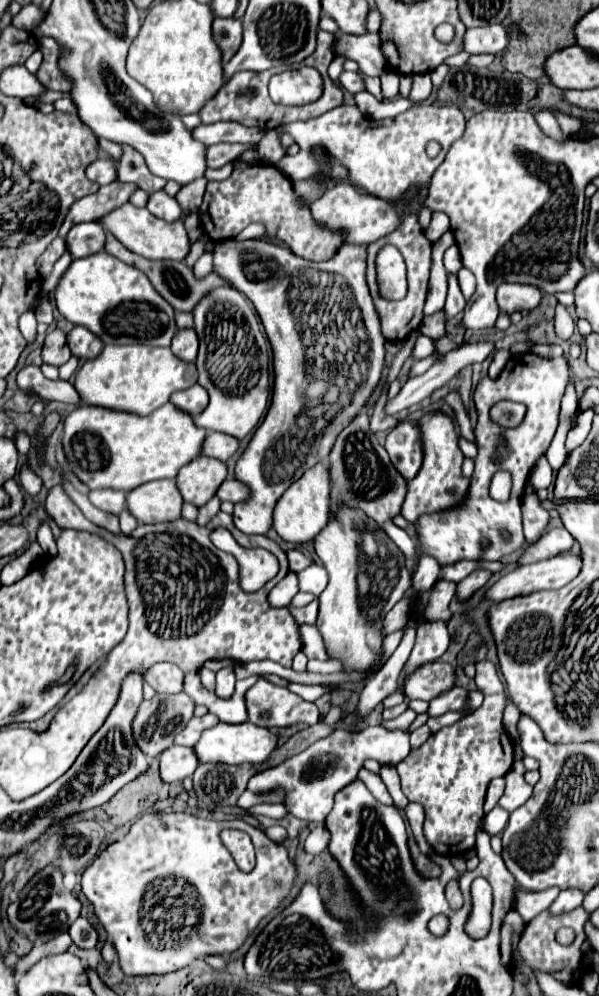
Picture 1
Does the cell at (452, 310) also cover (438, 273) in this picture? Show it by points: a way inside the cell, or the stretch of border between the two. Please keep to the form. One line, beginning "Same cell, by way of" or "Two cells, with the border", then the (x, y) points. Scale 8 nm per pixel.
Two cells, with the border (444, 309), (445, 301), (447, 298), (447, 277), (449, 276), (449, 273)

